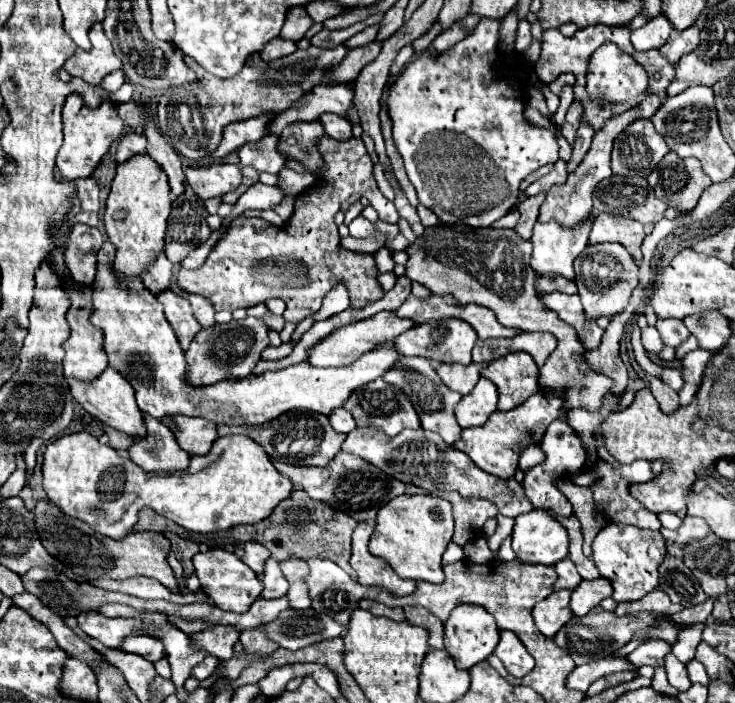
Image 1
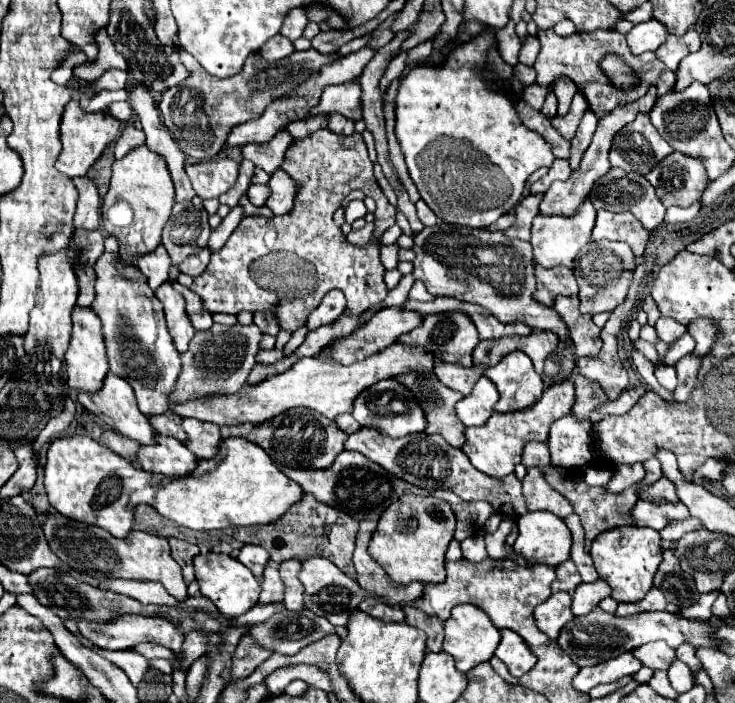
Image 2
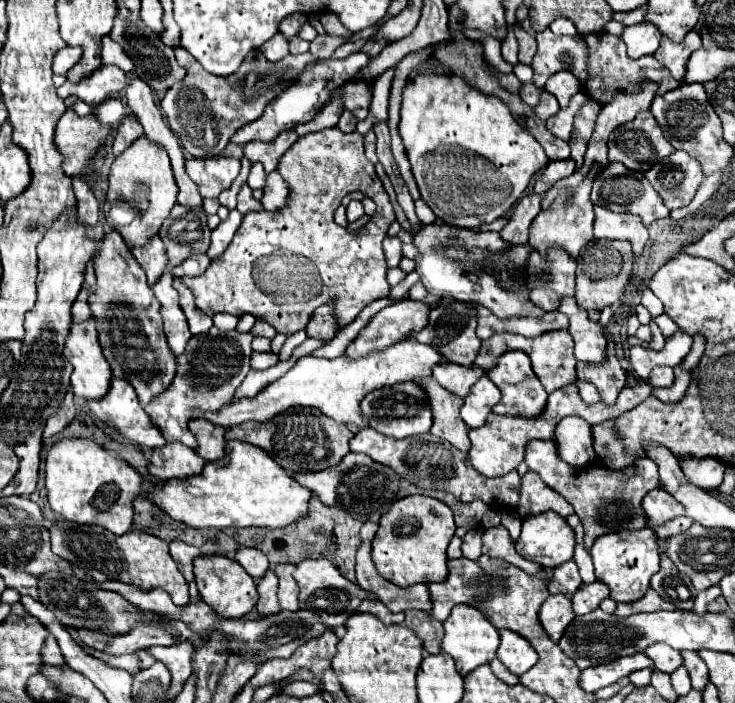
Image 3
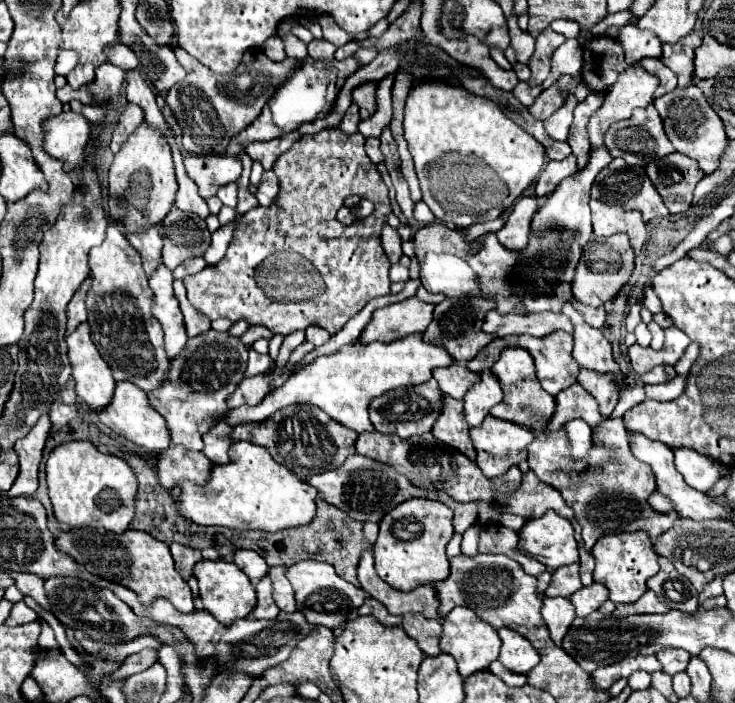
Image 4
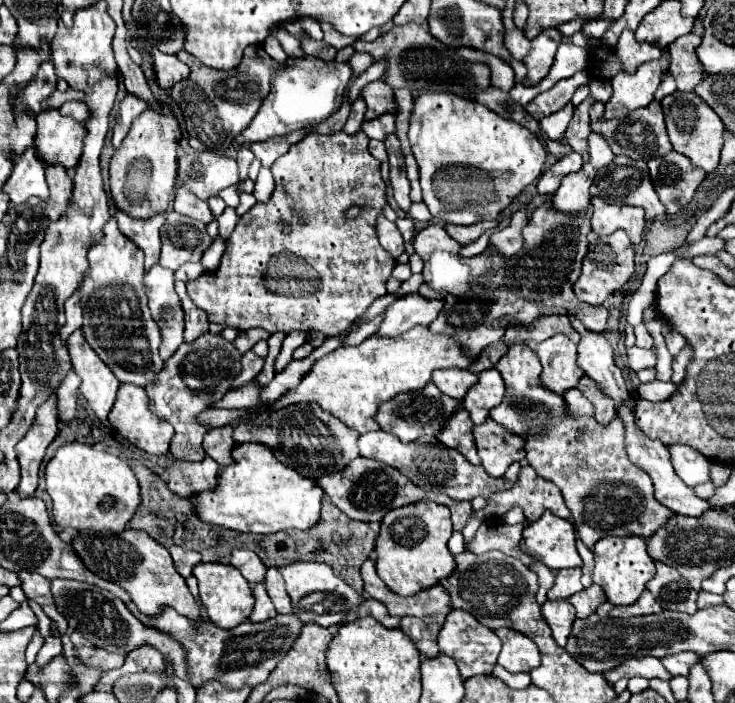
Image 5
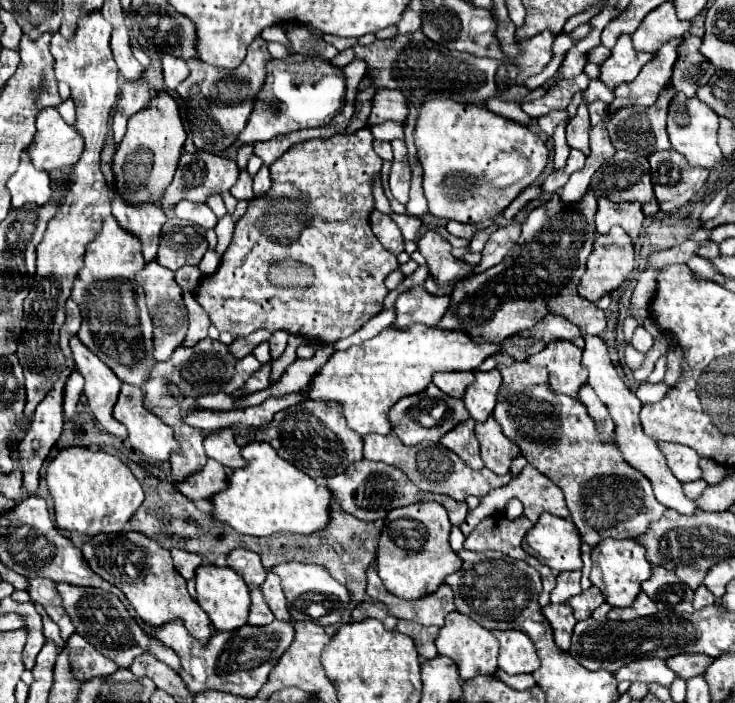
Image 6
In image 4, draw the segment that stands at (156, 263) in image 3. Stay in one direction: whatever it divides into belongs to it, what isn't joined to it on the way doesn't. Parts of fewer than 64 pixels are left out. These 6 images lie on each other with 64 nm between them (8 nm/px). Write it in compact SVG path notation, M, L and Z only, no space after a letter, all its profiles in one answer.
M154 224L148 230L136 230L136 232L128 232L124 230L124 236L128 238L128 242L142 254L142 264L144 264L144 272L150 276L154 272L154 268L158 268L162 264L160 256L162 256L162 238L158 234L160 224Z

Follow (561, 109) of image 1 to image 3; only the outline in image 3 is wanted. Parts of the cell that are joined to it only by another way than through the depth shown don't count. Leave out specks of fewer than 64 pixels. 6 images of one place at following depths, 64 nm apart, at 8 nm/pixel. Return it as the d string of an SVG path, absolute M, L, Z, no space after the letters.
M567 71L554 74L545 85L545 90L556 96L561 108L566 108L570 96L579 92L580 89L577 78Z

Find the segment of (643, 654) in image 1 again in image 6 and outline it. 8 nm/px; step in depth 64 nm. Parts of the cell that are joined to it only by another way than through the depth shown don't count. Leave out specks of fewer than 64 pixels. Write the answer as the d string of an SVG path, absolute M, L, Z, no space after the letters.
M676 654L672 658L666 660L668 668L676 670L676 674L680 674L680 678L688 680L692 676L700 676L706 672L706 668L714 662L712 656L706 654Z

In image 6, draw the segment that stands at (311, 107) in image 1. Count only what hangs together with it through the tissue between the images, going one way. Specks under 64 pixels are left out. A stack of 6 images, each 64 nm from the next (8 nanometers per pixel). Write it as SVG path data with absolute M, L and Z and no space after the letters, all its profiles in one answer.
M382 88L376 94L368 124L374 126L374 124L382 124L382 122L392 120L392 122L398 122L398 124L404 126L406 116L408 116L408 104L410 104L408 98L400 90Z

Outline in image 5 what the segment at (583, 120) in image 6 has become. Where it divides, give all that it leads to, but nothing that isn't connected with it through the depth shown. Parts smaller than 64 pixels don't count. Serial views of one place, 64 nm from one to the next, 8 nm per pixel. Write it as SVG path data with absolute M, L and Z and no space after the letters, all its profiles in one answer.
M588 96L582 104L576 106L574 118L570 120L568 130L566 130L566 134L564 134L564 142L566 142L568 146L572 146L572 150L580 152L580 154L584 156L584 162L586 162L586 158L588 158L588 144L586 144L586 140L588 140L588 134L592 132L592 130L590 130L588 110L590 110L590 106L592 106L594 102L596 102L596 100L594 100L592 96Z

